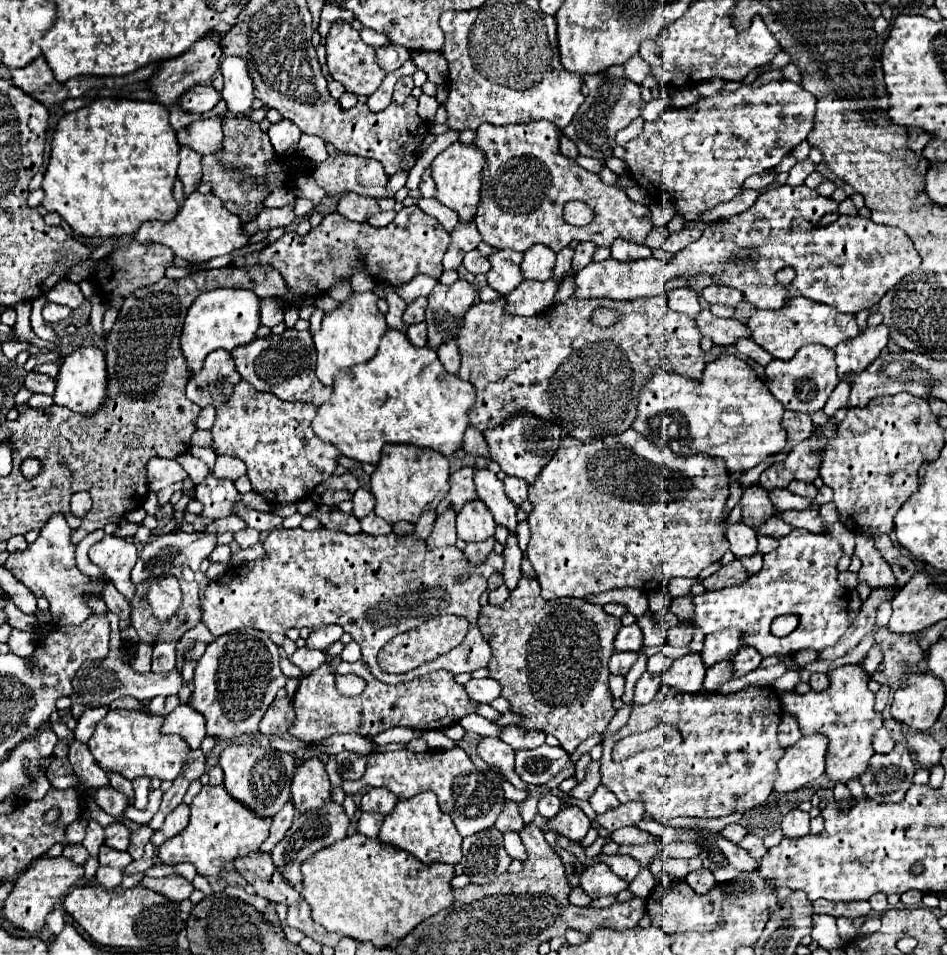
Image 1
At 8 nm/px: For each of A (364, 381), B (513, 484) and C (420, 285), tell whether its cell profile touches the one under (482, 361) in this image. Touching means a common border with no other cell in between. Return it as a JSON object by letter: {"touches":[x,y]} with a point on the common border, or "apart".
{"A":{"touches":[475,394]},"B":"apart","C":"apart"}

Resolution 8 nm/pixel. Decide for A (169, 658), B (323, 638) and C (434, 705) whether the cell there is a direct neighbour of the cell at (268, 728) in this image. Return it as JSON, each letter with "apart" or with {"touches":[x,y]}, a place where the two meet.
{"A":"apart","B":"apart","C":{"touches":[295,714]}}

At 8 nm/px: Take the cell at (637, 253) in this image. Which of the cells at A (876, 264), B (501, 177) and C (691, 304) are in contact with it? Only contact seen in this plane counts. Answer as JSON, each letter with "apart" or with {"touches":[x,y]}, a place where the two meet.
{"A":{"touches":[629,261]},"B":{"touches":[627,241]},"C":"apart"}

